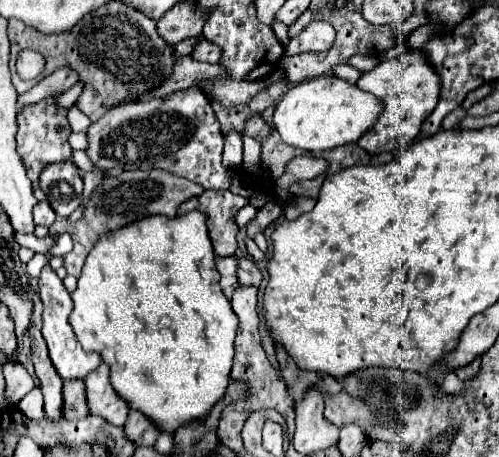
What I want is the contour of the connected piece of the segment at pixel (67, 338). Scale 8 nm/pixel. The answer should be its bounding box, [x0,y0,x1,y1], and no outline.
[39,265,101,379]

